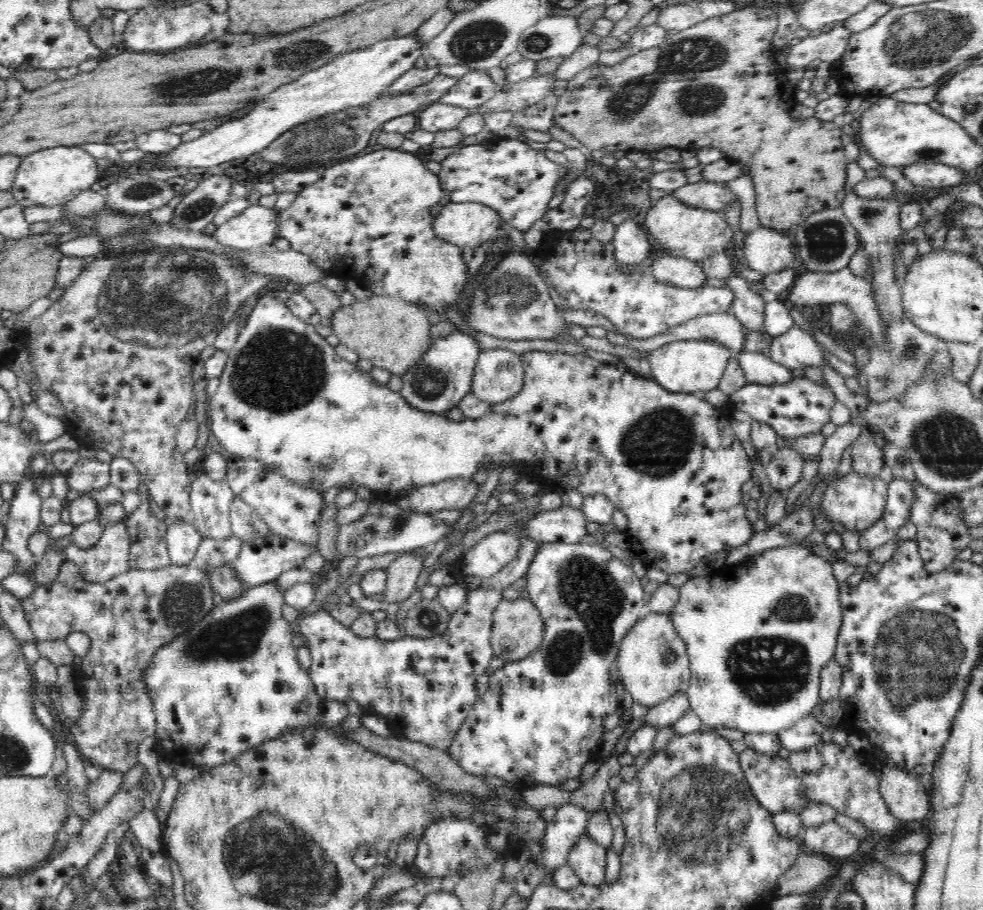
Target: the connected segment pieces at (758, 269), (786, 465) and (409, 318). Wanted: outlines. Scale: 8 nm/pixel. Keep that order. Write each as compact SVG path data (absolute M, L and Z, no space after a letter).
M760 226L746 235L743 248L746 266L755 272L758 279L784 268L796 268L800 264L796 262L795 250L785 234Z
M789 447L781 448L771 455L765 468L769 483L776 491L787 492L800 480L803 464L803 456L799 452Z
M373 293L372 298L364 302L356 300L350 306L340 306L330 319L333 332L344 346L352 349L359 358L368 359L372 366L388 370L391 374L402 376L410 370L434 340L429 334L432 325L428 321L427 311L400 298Z

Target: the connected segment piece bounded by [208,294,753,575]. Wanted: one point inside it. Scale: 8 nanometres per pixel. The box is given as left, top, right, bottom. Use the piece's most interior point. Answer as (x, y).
(671, 462)

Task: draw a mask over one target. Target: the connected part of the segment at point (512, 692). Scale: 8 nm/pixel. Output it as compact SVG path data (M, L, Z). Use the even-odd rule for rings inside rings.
M584 541L578 544L567 544L566 542L552 542L539 546L526 576L528 599L538 607L540 617L544 623L545 634L540 648L526 658L507 662L505 665L494 670L490 670L489 687L482 696L474 703L470 714L458 729L454 740L444 749L452 760L456 761L462 770L471 776L490 776L510 781L514 787L518 783L526 783L529 787L538 784L546 784L562 789L562 784L569 779L580 778L580 772L586 762L598 760L602 746L602 735L604 730L604 719L608 714L620 712L621 708L616 699L614 688L610 687L610 670L616 670L616 657L620 654L620 644L622 638L633 629L637 624L637 620L646 616L649 612L644 604L644 593L642 592L642 583L636 577L633 569L626 566L622 560L614 558L612 554L602 546L602 544L586 544Z

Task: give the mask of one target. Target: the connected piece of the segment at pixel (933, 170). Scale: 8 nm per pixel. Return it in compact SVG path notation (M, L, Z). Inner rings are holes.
M933 160L921 161L901 169L912 184L926 188L959 185L967 176L967 172Z

